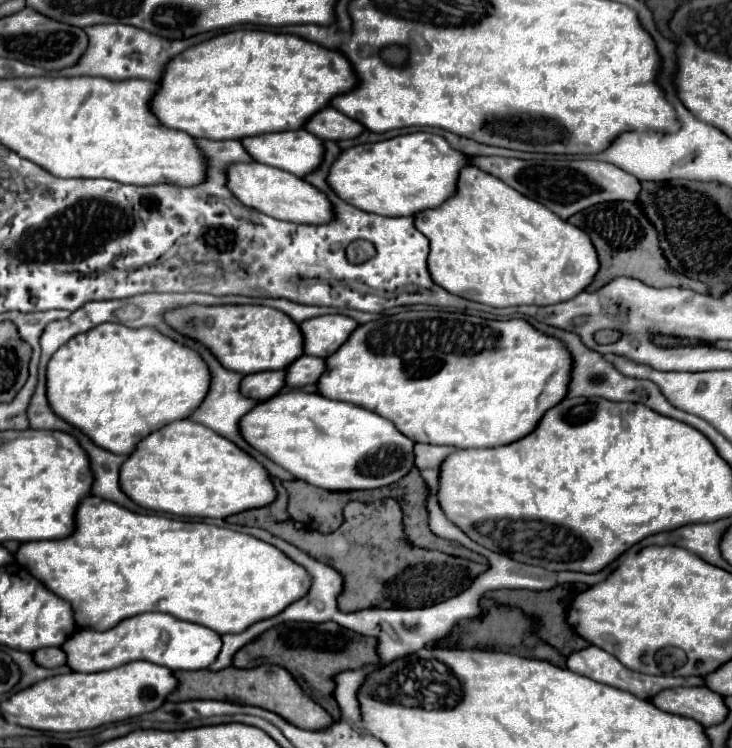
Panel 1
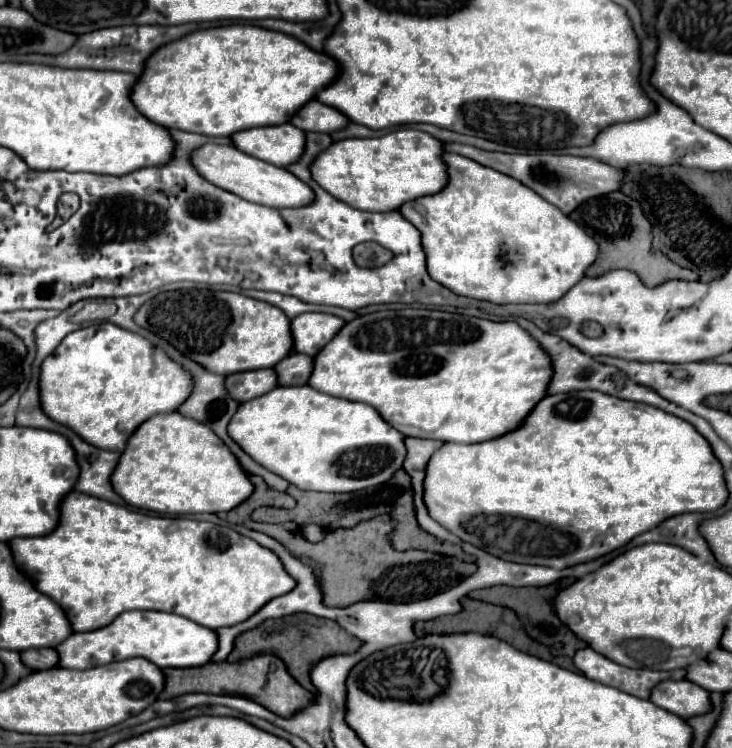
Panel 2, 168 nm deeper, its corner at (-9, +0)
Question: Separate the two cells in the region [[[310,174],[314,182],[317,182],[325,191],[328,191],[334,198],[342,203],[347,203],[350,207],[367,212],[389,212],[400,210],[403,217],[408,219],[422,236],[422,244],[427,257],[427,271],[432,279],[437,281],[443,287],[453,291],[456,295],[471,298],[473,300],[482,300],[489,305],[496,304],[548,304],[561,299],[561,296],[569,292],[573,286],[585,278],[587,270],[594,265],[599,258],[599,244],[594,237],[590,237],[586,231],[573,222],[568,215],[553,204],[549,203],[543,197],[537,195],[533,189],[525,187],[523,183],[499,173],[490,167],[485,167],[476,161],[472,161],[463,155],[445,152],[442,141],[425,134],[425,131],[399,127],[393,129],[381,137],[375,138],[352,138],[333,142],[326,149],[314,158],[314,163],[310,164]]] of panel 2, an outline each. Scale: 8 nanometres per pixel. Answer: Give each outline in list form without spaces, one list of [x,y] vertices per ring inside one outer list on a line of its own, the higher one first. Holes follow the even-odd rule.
[[[399,127],[381,137],[333,142],[314,158],[310,174],[325,191],[350,207],[367,212],[401,210],[404,203],[436,195],[448,182],[442,141],[425,131]]]
[[[446,152],[444,154],[447,165],[448,182],[446,187],[436,195],[430,195],[425,198],[414,199],[413,202],[404,203],[400,212],[405,219],[408,219],[422,236],[422,244],[427,257],[427,271],[432,279],[437,281],[443,287],[453,291],[456,295],[471,298],[473,300],[482,300],[489,305],[496,304],[548,304],[561,299],[561,296],[569,292],[573,286],[585,278],[587,270],[594,265],[599,258],[599,244],[594,237],[590,237],[586,231],[573,222],[568,215],[553,204],[549,203],[543,197],[537,195],[533,189],[525,187],[523,183],[499,173],[490,167],[485,167],[476,161],[472,161],[463,155]]]

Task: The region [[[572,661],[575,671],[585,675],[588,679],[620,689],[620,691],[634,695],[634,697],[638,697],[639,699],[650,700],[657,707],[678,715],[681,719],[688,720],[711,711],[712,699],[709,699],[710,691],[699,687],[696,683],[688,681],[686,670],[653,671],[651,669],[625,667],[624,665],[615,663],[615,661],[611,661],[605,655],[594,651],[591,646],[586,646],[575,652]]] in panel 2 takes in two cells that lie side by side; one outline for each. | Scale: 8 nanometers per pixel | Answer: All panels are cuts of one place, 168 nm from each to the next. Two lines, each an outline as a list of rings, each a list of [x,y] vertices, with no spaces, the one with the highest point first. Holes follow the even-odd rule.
[[[586,646],[575,652],[572,661],[575,671],[585,675],[588,679],[645,700],[649,700],[651,692],[658,683],[666,680],[682,680],[687,675],[686,670],[653,671],[625,667],[594,651],[591,646]]]
[[[687,678],[678,681],[666,680],[658,683],[649,700],[657,707],[688,720],[711,711],[712,699],[709,699],[709,692]]]

